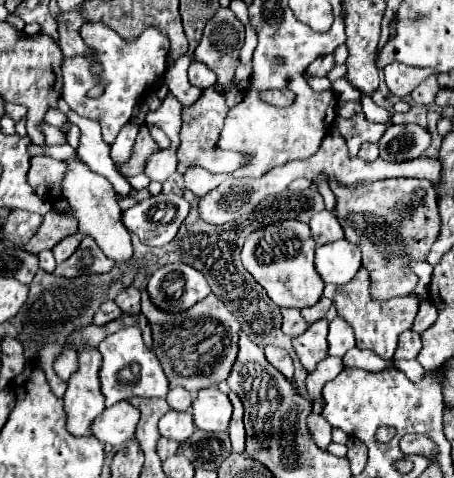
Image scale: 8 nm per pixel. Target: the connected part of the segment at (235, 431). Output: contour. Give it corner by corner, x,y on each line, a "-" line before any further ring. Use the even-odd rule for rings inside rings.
231,391
229,399
233,403
233,419
229,423
229,437
231,437
231,451
233,453
245,453
245,427
243,427
243,403
241,399

